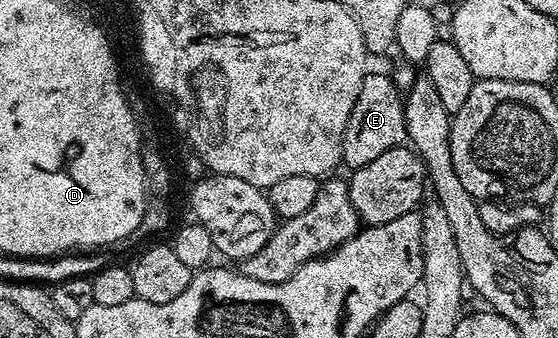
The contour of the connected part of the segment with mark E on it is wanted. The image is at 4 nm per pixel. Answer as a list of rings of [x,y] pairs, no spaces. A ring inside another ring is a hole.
[[[367,73],[364,77],[364,85],[360,85],[360,97],[356,97],[356,105],[352,105],[352,117],[348,117],[348,125],[344,129],[344,141],[342,142],[342,163],[347,168],[353,169],[368,165],[380,153],[388,153],[388,149],[401,147],[407,142],[406,122],[404,121],[404,95],[395,85],[389,74],[374,75]]]

